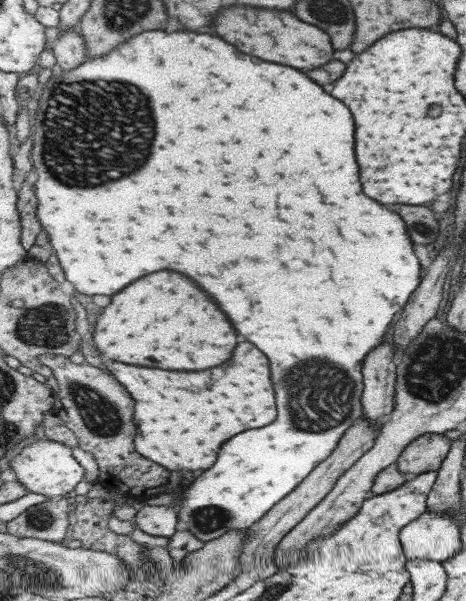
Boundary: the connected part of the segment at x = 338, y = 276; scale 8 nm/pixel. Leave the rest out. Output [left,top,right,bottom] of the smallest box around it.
[32,31,423,542]

